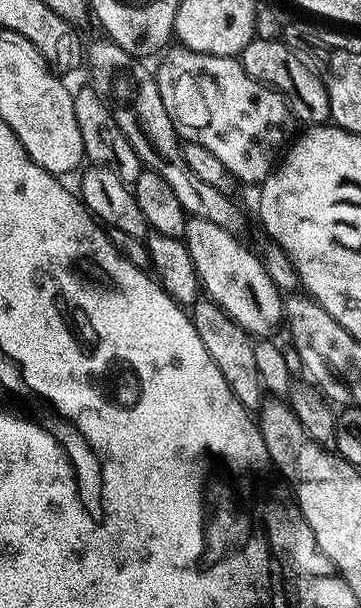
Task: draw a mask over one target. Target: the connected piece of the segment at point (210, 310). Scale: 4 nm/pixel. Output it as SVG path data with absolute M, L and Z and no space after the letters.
M211 298L197 299L191 305L190 315L194 330L198 330L198 338L202 338L202 346L206 346L206 354L214 358L214 366L222 370L222 378L226 378L232 393L242 401L245 408L257 409L262 399L262 385L258 366L254 362L253 337Z

